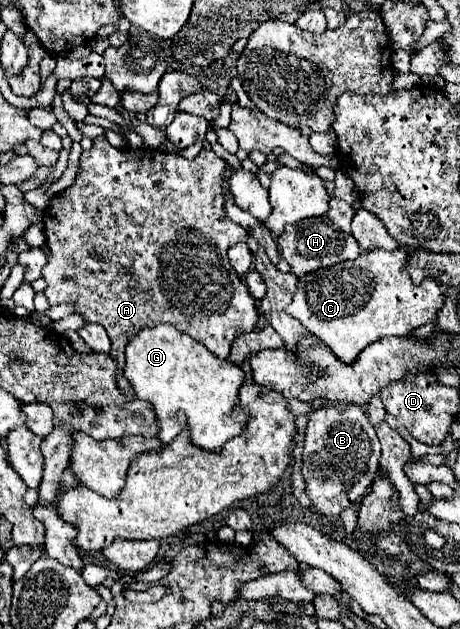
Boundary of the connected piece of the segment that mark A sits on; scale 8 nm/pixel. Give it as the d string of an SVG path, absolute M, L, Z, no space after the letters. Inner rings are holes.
M104 136L94 138L94 144L88 152L80 154L80 174L76 174L76 180L72 186L68 186L64 192L56 194L54 198L50 198L46 210L44 210L44 234L46 234L46 244L50 248L50 256L48 256L48 264L42 270L42 278L46 280L46 298L50 304L74 304L74 312L80 314L86 322L98 322L106 328L110 340L112 340L112 350L110 356L116 362L116 384L118 388L124 392L128 402L134 402L136 396L132 392L132 386L128 384L128 380L124 378L124 348L126 344L136 336L136 332L140 332L142 328L152 328L156 324L172 324L178 332L188 334L192 340L200 342L202 346L206 346L212 354L216 354L218 358L226 358L232 342L236 336L244 334L244 332L254 332L258 328L258 308L256 308L256 300L252 300L252 294L248 292L248 288L244 286L244 282L240 280L240 276L236 274L236 270L230 266L230 260L226 256L228 248L234 246L236 242L246 240L246 230L240 228L238 224L234 224L224 210L224 172L226 172L226 160L218 158L212 150L200 150L204 154L198 154L192 160L186 160L178 154L166 154L162 150L154 150L154 148L114 148L108 144L108 140Z

